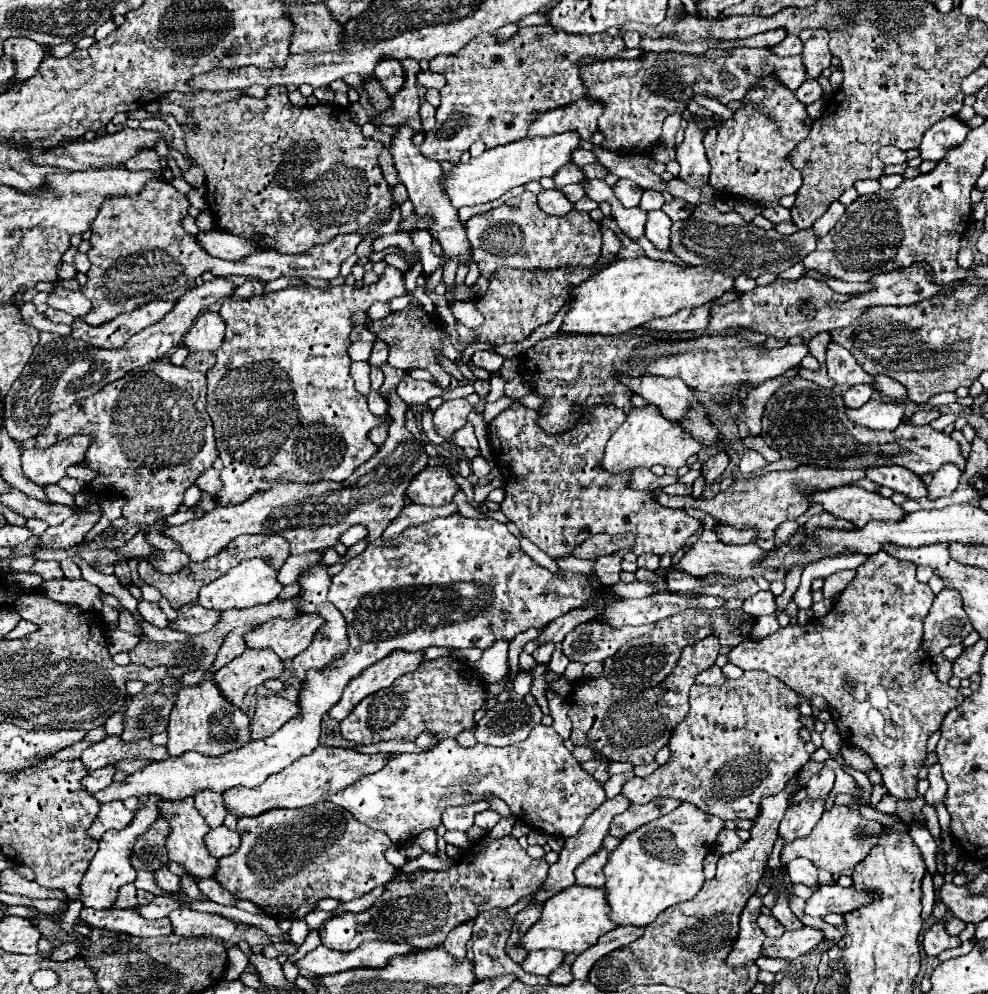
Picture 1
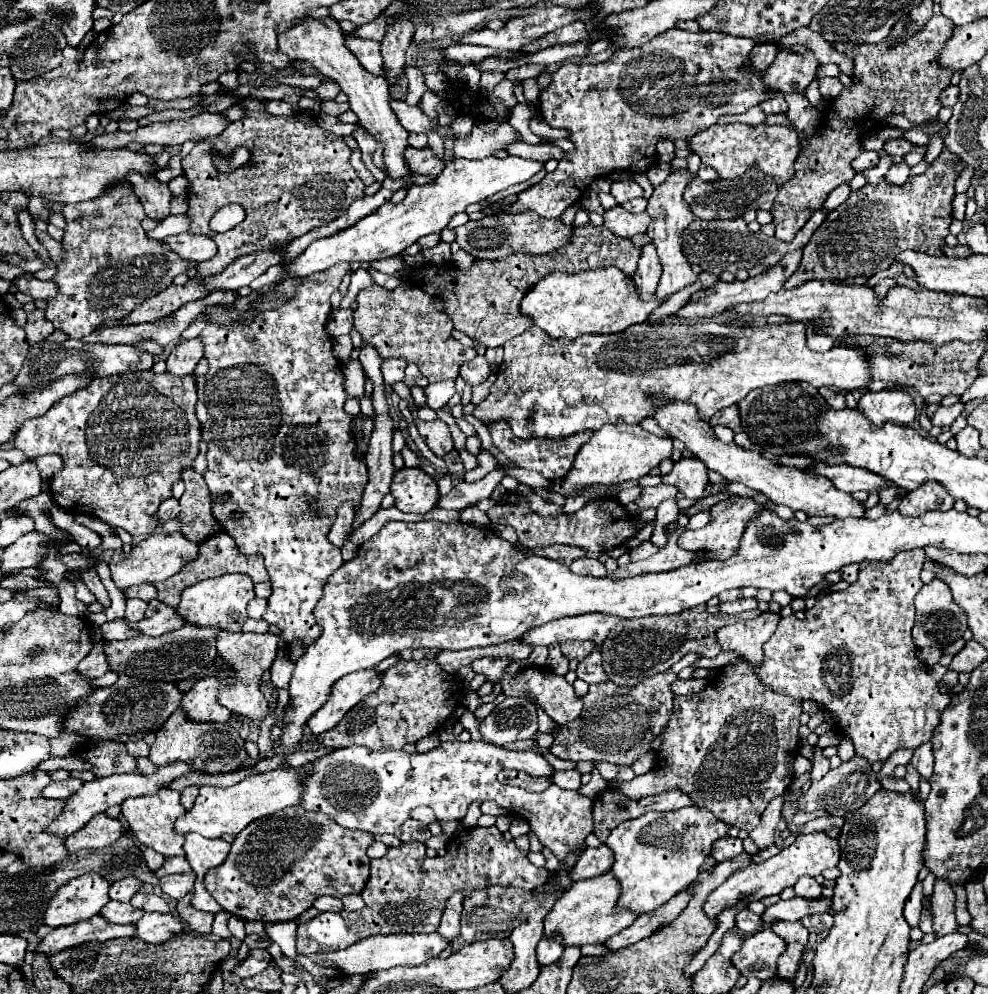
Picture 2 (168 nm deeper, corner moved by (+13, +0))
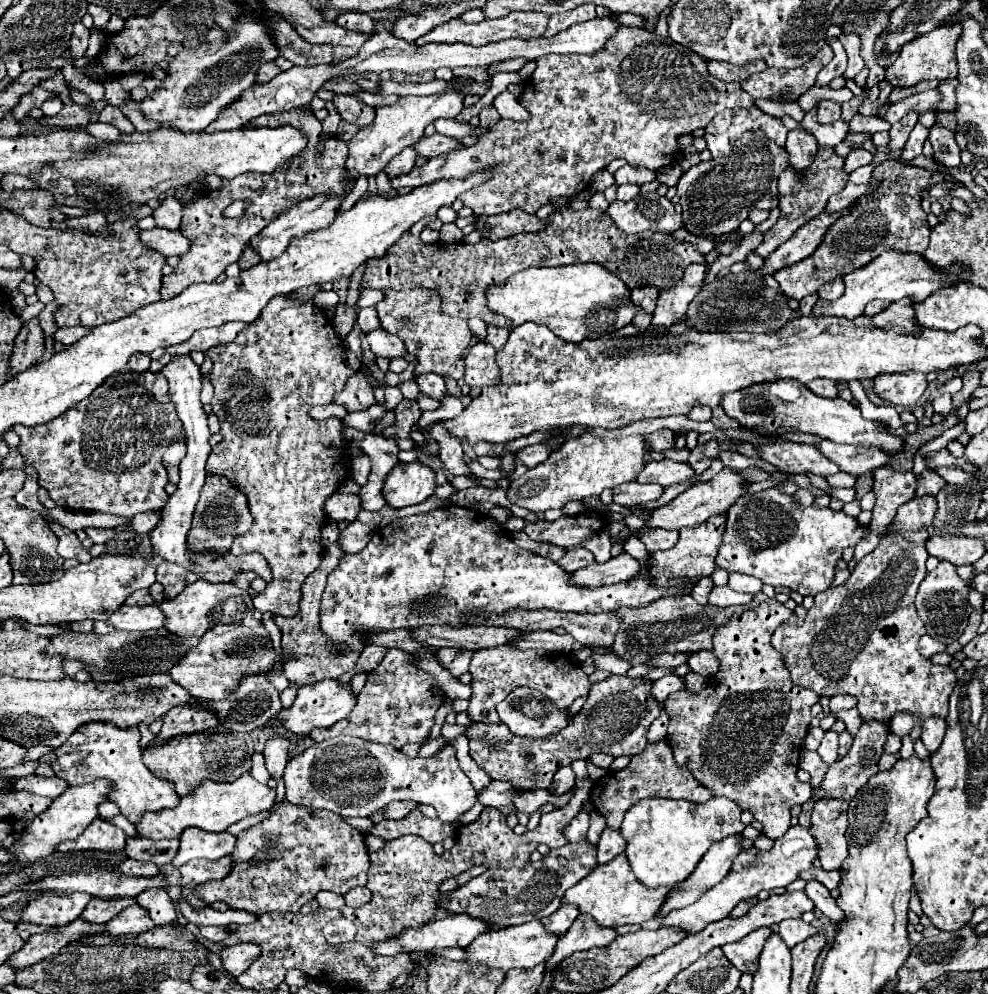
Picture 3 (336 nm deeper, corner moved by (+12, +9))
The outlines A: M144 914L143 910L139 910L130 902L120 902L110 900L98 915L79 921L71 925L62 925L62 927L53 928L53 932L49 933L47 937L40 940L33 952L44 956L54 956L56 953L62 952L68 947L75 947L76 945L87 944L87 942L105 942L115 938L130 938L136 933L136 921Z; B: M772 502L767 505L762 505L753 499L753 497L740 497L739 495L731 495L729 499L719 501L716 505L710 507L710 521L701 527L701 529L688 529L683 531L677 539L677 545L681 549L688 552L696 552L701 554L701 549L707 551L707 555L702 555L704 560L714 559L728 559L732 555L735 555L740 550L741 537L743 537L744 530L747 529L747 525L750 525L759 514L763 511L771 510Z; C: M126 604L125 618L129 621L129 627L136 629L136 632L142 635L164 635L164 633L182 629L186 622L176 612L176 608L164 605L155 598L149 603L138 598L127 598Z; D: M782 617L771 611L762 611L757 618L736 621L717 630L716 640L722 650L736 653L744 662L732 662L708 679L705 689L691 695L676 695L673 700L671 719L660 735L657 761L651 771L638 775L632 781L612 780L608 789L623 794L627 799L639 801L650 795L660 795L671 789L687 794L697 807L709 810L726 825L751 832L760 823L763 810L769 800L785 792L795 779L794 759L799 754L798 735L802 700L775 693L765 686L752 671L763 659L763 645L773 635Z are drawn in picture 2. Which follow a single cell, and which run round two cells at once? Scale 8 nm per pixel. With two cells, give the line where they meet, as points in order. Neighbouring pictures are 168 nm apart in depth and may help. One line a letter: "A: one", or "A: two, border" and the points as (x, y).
A: two, border (98, 914), (111, 922), (130, 922), (135, 924)
B: one
C: two, border (148, 603), (143, 617), (134, 622), (129, 622)
D: one

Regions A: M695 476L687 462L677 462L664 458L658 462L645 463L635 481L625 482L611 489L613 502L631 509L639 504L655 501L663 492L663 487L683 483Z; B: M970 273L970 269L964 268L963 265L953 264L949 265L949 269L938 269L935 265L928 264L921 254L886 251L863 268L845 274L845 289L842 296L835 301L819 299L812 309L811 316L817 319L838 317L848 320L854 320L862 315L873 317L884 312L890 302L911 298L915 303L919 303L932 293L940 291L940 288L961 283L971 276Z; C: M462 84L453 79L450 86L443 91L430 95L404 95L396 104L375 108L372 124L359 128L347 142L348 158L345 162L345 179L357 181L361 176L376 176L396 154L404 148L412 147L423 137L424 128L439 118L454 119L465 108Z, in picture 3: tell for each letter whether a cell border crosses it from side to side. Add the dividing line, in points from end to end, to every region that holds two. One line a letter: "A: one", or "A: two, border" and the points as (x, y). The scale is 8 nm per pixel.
A: two, border (634, 481), (640, 483), (654, 482), (662, 487)
B: two, border (889, 302), (879, 298), (873, 299), (865, 306), (864, 314)
C: one

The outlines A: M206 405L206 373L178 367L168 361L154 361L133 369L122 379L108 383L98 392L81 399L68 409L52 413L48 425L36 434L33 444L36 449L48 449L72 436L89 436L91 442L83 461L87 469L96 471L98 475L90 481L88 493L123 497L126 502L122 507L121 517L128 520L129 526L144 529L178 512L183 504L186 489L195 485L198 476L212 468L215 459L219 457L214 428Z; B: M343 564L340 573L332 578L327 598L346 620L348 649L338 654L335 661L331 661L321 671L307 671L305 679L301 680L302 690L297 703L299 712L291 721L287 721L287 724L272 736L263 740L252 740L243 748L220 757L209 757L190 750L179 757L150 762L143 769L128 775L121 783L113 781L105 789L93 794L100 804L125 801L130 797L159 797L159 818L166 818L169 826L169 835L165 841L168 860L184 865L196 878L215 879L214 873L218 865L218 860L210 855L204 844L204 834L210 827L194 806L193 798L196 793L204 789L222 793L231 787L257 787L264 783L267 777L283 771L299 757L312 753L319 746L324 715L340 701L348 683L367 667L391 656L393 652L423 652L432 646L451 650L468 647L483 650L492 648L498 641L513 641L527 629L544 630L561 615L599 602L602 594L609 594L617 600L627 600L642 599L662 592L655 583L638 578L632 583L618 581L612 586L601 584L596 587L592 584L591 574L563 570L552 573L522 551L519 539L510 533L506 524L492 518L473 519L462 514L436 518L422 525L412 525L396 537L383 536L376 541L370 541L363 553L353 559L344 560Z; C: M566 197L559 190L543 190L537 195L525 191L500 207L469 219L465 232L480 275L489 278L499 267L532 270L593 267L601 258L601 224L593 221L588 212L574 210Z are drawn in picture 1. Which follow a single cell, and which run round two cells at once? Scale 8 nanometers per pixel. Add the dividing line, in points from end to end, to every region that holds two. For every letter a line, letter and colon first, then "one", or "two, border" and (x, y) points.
A: one
B: two, border (193, 797), (186, 796), (175, 800), (161, 800)
C: two, border (537, 195), (537, 204), (547, 214), (566, 215), (572, 208)

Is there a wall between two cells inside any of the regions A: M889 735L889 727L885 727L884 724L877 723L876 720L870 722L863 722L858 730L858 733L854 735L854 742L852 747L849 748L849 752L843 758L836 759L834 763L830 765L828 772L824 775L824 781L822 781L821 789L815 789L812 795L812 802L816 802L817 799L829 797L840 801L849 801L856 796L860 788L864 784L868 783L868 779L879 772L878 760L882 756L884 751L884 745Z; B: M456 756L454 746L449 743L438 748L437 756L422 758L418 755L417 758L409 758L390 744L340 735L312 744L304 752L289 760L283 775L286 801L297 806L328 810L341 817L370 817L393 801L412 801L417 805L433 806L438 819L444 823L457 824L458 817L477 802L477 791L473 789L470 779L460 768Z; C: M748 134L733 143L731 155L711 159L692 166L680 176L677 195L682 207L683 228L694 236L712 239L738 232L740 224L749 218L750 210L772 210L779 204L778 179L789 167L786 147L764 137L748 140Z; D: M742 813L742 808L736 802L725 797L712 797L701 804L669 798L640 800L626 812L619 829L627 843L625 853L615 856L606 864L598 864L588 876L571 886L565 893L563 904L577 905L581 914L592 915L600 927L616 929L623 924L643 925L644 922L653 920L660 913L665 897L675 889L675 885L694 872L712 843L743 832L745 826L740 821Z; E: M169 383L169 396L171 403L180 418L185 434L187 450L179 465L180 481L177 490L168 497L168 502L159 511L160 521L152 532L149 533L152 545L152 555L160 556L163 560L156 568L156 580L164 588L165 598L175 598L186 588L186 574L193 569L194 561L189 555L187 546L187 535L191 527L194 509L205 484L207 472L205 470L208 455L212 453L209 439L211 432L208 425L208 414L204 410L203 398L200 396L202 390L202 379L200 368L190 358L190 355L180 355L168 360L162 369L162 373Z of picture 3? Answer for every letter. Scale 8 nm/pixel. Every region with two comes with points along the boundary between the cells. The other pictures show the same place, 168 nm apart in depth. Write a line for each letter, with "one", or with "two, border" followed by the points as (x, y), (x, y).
A: one
B: one
C: one
D: two, border (625, 853), (624, 855), (633, 874), (645, 886), (674, 885)
E: two, border (163, 561), (172, 561), (189, 569)

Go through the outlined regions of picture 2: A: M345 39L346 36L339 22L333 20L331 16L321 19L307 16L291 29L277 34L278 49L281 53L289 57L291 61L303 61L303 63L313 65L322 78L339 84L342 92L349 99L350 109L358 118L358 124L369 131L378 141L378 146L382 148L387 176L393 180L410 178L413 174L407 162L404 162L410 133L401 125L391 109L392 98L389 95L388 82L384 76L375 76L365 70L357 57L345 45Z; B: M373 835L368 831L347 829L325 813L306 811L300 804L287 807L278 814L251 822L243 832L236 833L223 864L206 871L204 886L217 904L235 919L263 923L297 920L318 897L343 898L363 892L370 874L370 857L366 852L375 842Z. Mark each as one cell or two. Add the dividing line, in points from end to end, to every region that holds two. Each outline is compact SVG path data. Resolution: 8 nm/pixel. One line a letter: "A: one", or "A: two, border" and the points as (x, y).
A: one
B: one

